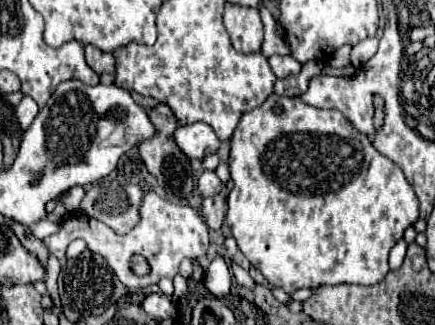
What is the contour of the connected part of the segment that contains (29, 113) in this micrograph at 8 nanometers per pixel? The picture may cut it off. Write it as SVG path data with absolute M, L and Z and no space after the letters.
M24 96L24 100L22 100L22 102L18 104L18 108L16 108L16 118L18 118L22 130L26 130L26 128L32 124L32 120L36 118L36 114L38 114L36 102L34 102L30 96Z

